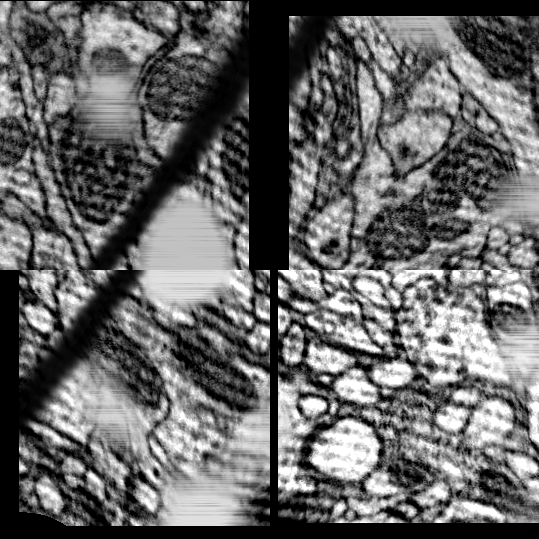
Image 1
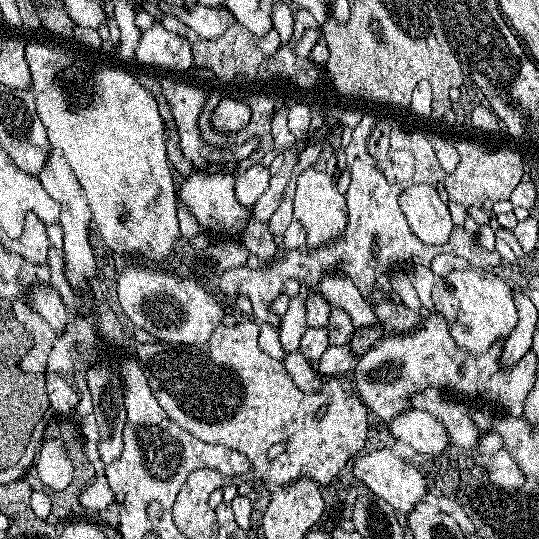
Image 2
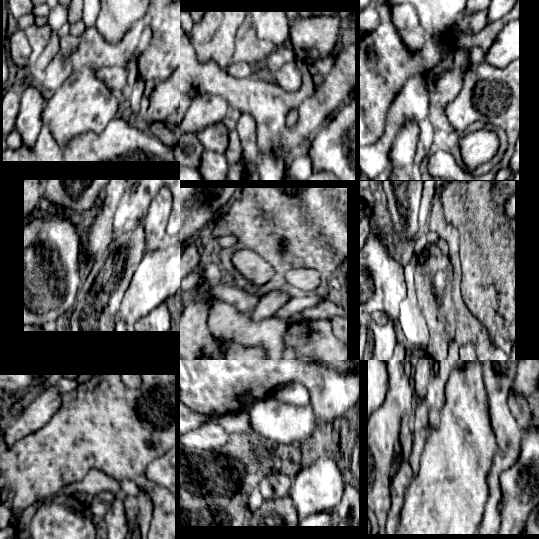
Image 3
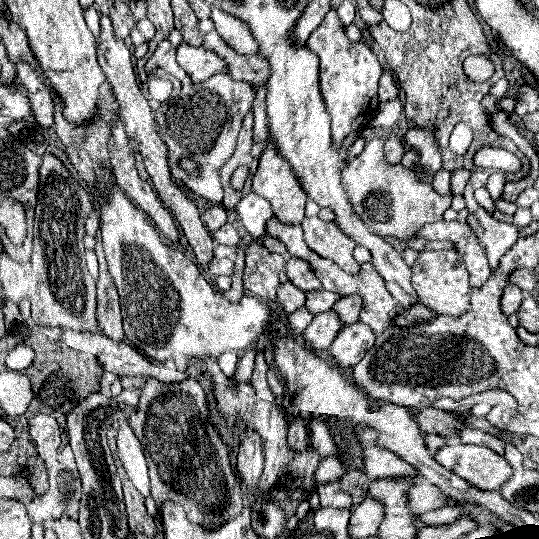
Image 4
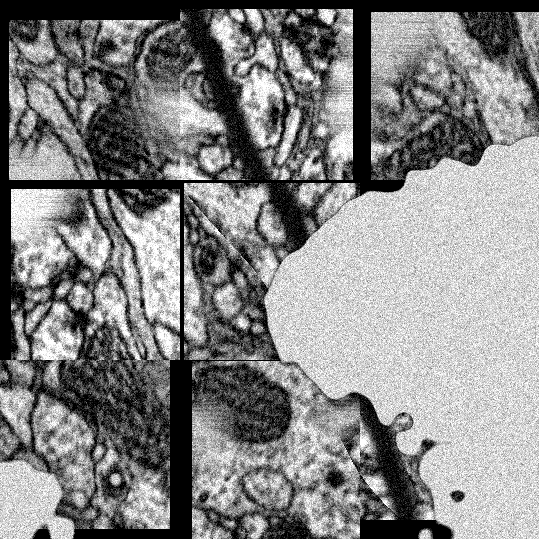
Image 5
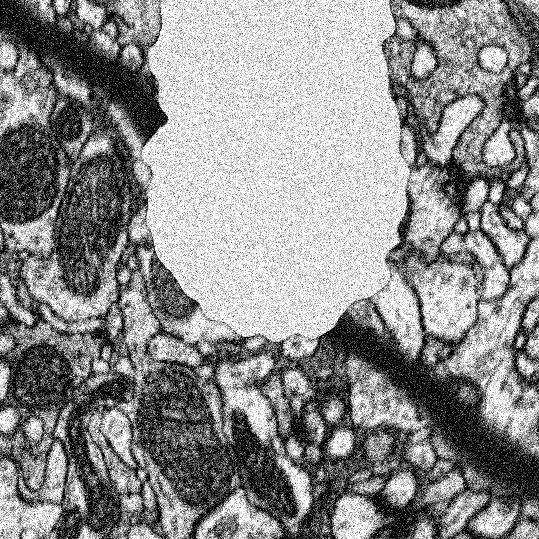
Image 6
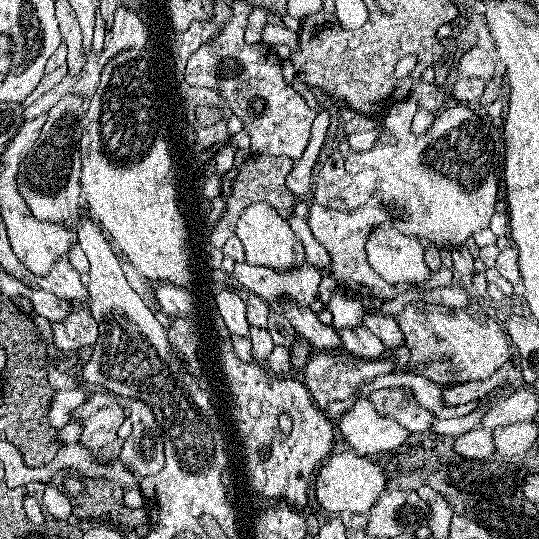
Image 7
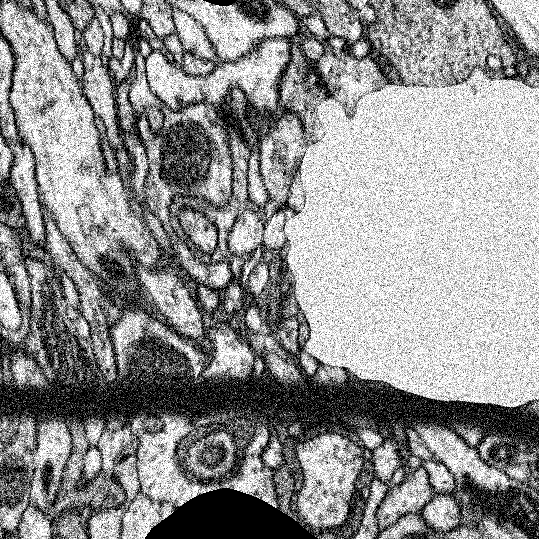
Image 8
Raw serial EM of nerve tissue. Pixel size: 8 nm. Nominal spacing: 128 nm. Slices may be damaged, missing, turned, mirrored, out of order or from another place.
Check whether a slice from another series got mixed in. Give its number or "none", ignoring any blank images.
none

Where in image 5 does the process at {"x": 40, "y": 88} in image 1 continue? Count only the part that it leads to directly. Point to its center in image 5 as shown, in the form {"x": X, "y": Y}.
{"x": 76, "y": 74}

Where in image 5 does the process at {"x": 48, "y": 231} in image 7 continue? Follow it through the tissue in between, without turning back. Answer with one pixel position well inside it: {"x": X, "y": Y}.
{"x": 41, "y": 260}

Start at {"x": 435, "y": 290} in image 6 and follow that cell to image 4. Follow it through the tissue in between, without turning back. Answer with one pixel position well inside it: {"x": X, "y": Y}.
{"x": 441, "y": 280}

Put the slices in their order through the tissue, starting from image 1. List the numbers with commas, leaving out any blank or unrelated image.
1, 5, 7, 2, 3, 8, 4, 6

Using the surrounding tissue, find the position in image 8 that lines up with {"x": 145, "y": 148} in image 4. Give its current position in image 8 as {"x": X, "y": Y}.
{"x": 146, "y": 213}

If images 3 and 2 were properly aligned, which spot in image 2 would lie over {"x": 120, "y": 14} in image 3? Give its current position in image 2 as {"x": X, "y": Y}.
{"x": 428, "y": 203}

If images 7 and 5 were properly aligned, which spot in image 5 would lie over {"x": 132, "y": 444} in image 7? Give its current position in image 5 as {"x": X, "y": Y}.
{"x": 99, "y": 468}

